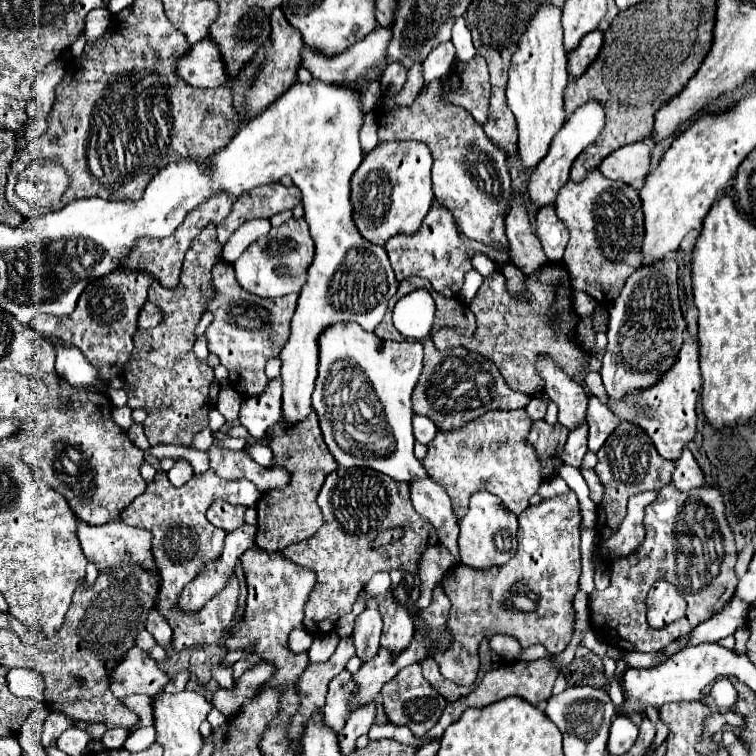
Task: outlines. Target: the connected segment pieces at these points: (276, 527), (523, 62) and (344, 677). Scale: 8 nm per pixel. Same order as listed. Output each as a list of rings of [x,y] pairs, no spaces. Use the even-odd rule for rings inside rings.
[[[313,410],[305,420],[297,424],[289,424],[289,426],[273,424],[265,434],[265,442],[267,440],[269,440],[269,448],[275,454],[275,464],[291,472],[291,482],[289,488],[273,490],[261,496],[257,504],[259,518],[257,518],[255,544],[265,552],[281,552],[281,548],[311,538],[321,528],[323,516],[321,516],[321,508],[317,506],[317,494],[325,476],[337,468],[337,462],[333,460],[331,452],[325,448],[317,414]]]
[[[543,4],[535,18],[529,22],[525,34],[517,44],[509,68],[507,84],[507,106],[517,120],[519,130],[519,158],[525,168],[535,168],[537,162],[547,154],[553,136],[565,122],[563,92],[569,82],[567,54],[561,40],[561,10],[551,4]]]
[[[343,670],[337,678],[333,678],[329,682],[327,704],[323,708],[323,724],[335,734],[339,734],[345,728],[349,714],[355,710],[351,706],[353,692],[357,692],[357,690],[355,690],[355,682],[353,682],[349,670]]]

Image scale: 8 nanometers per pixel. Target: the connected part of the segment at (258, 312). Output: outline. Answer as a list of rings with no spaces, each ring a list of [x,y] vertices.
[[[219,260],[213,266],[211,288],[215,292],[215,298],[205,304],[205,310],[213,314],[213,322],[207,326],[205,332],[209,352],[215,354],[229,370],[231,384],[241,396],[257,396],[269,382],[263,372],[267,360],[277,358],[281,348],[285,346],[285,340],[289,338],[289,320],[297,306],[297,294],[289,294],[277,300],[253,296],[237,284],[233,266],[225,260]]]

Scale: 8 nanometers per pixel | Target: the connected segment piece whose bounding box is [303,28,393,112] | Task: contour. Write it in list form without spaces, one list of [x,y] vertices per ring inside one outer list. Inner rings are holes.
[[[379,28],[379,30],[373,30],[369,36],[365,36],[361,42],[353,44],[351,48],[347,48],[345,52],[341,52],[339,56],[333,56],[333,58],[325,58],[321,54],[313,54],[309,48],[303,50],[303,68],[307,68],[317,80],[321,82],[327,82],[327,84],[341,84],[341,86],[347,86],[351,90],[355,90],[357,94],[361,94],[361,104],[363,104],[363,110],[365,112],[371,112],[375,102],[381,98],[381,86],[377,80],[367,80],[365,72],[377,64],[383,64],[387,60],[387,48],[389,48],[389,42],[393,38],[393,32],[391,28]]]

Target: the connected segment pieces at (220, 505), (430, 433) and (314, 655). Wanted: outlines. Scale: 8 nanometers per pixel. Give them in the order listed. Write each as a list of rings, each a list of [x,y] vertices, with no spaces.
[[[215,500],[209,510],[207,510],[207,518],[211,520],[211,524],[215,524],[217,528],[231,532],[235,528],[239,528],[243,524],[243,516],[245,516],[245,506],[233,506],[225,500]]]
[[[413,416],[413,434],[415,440],[421,444],[429,444],[437,434],[437,426],[425,416]]]
[[[335,630],[315,636],[309,648],[309,662],[327,662],[333,656],[337,644],[339,644],[339,634]]]

